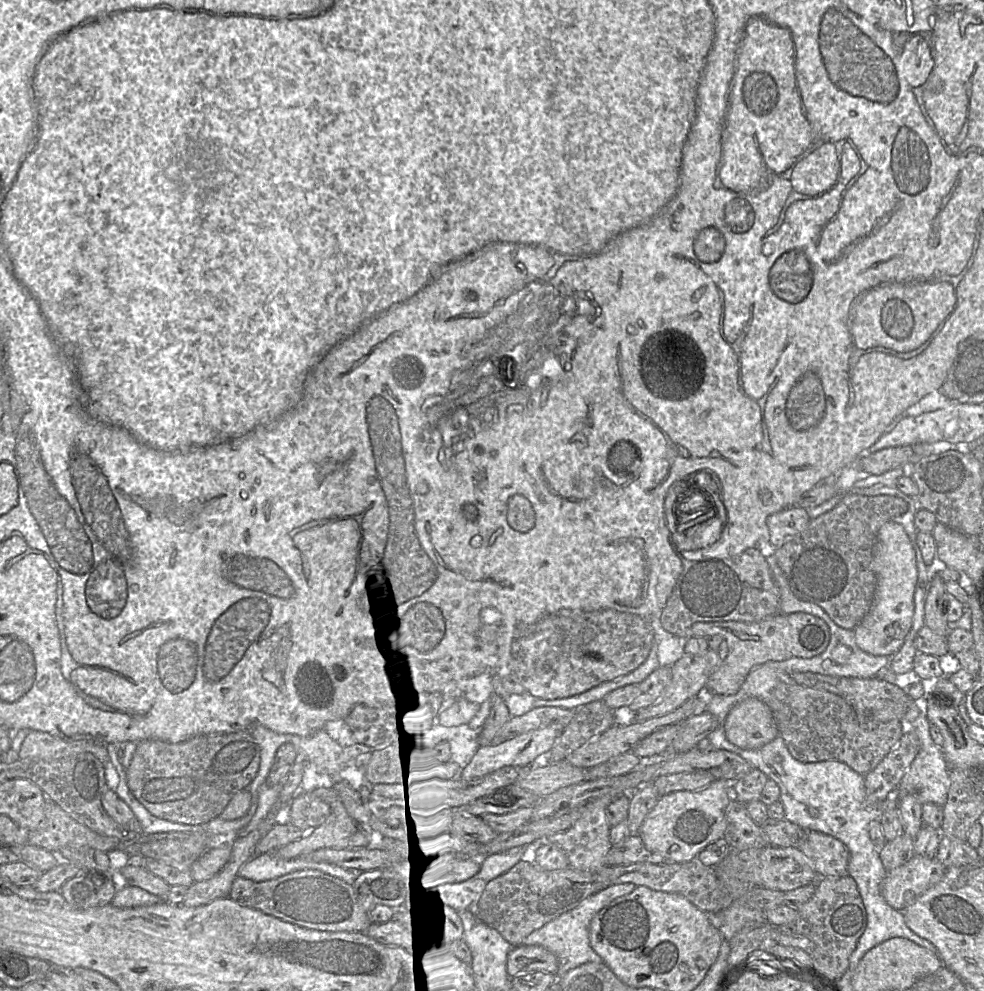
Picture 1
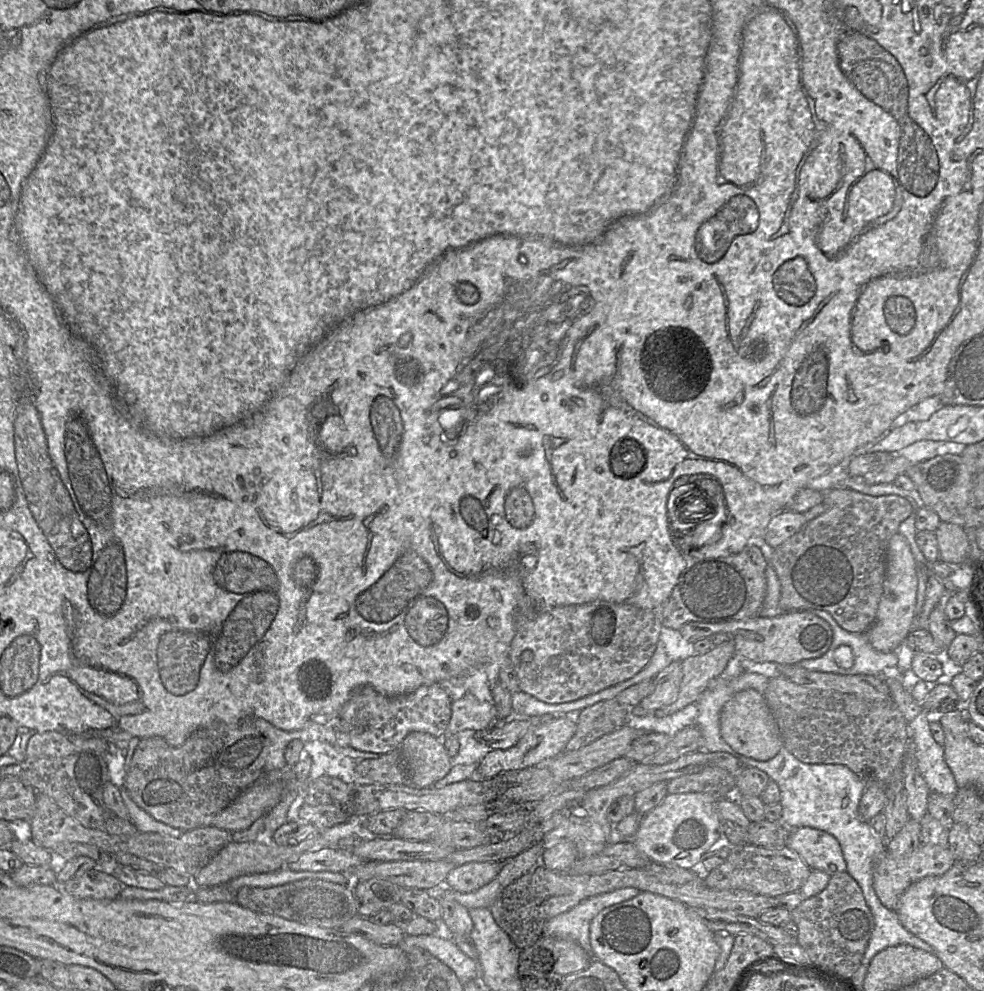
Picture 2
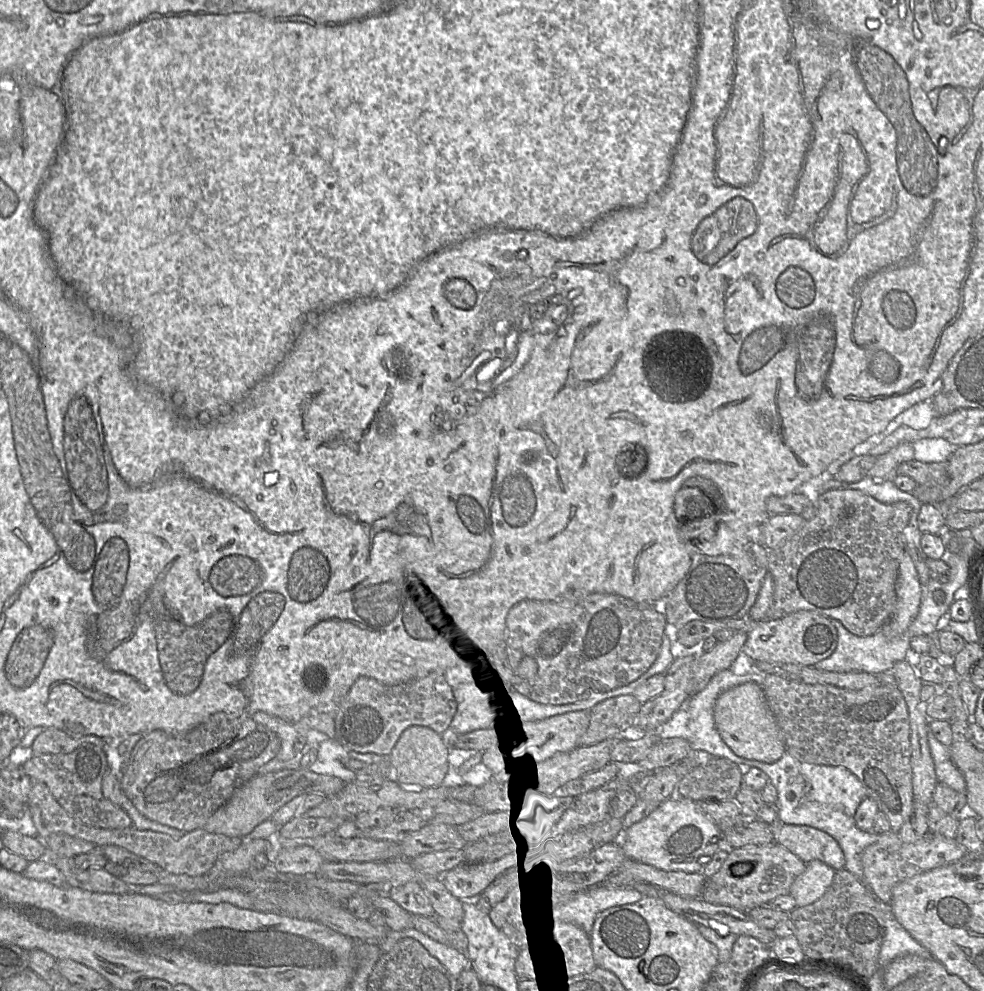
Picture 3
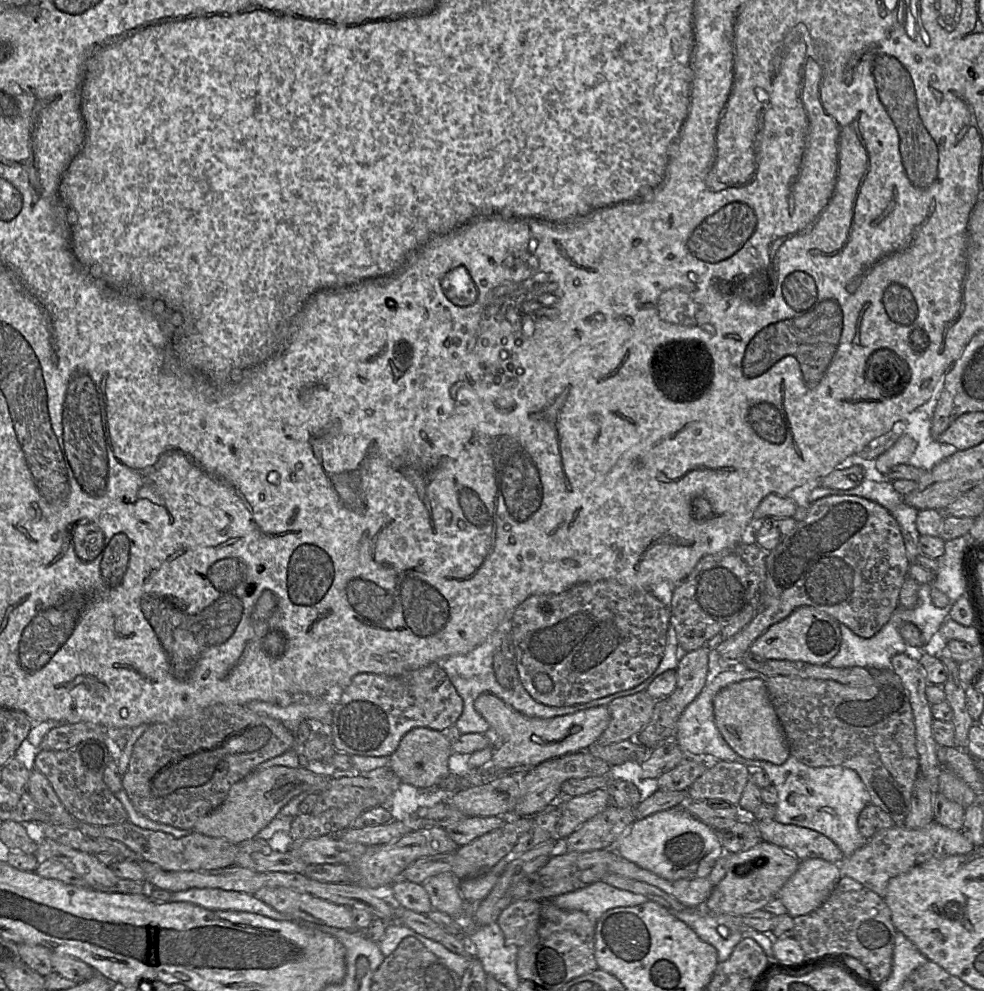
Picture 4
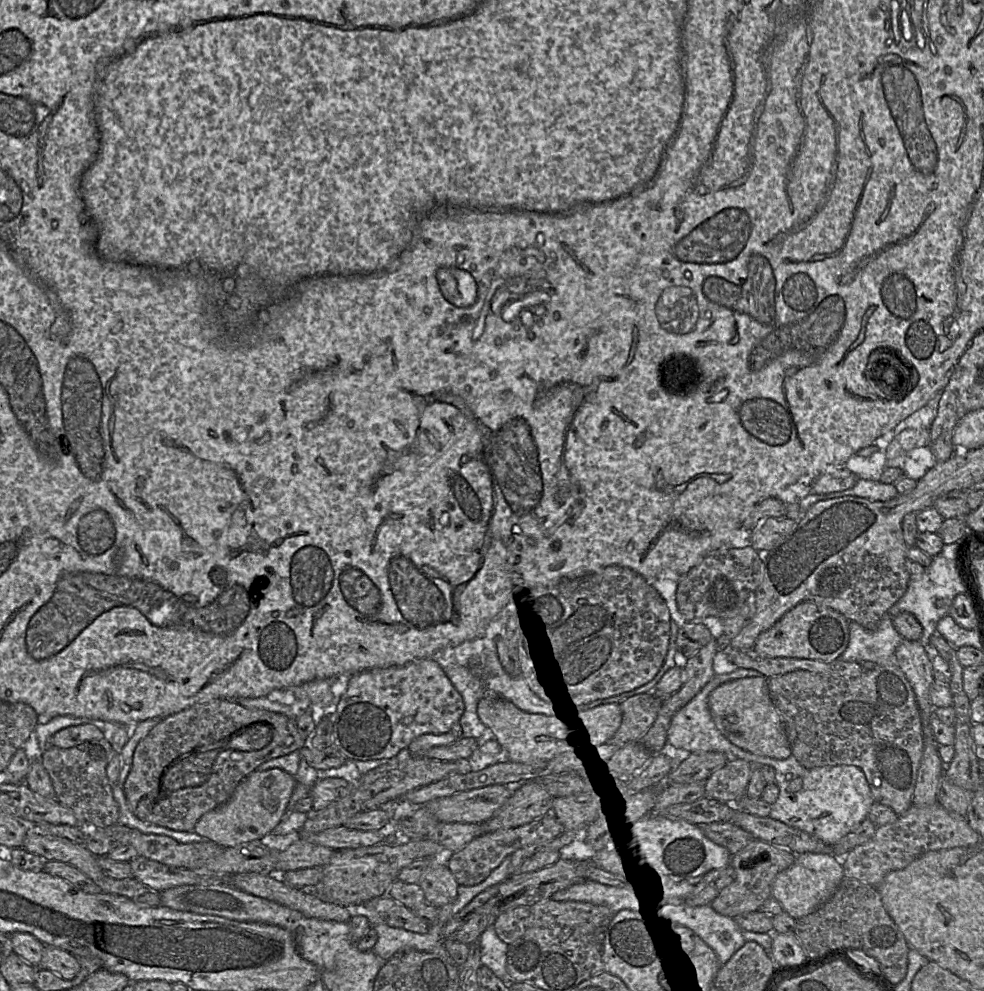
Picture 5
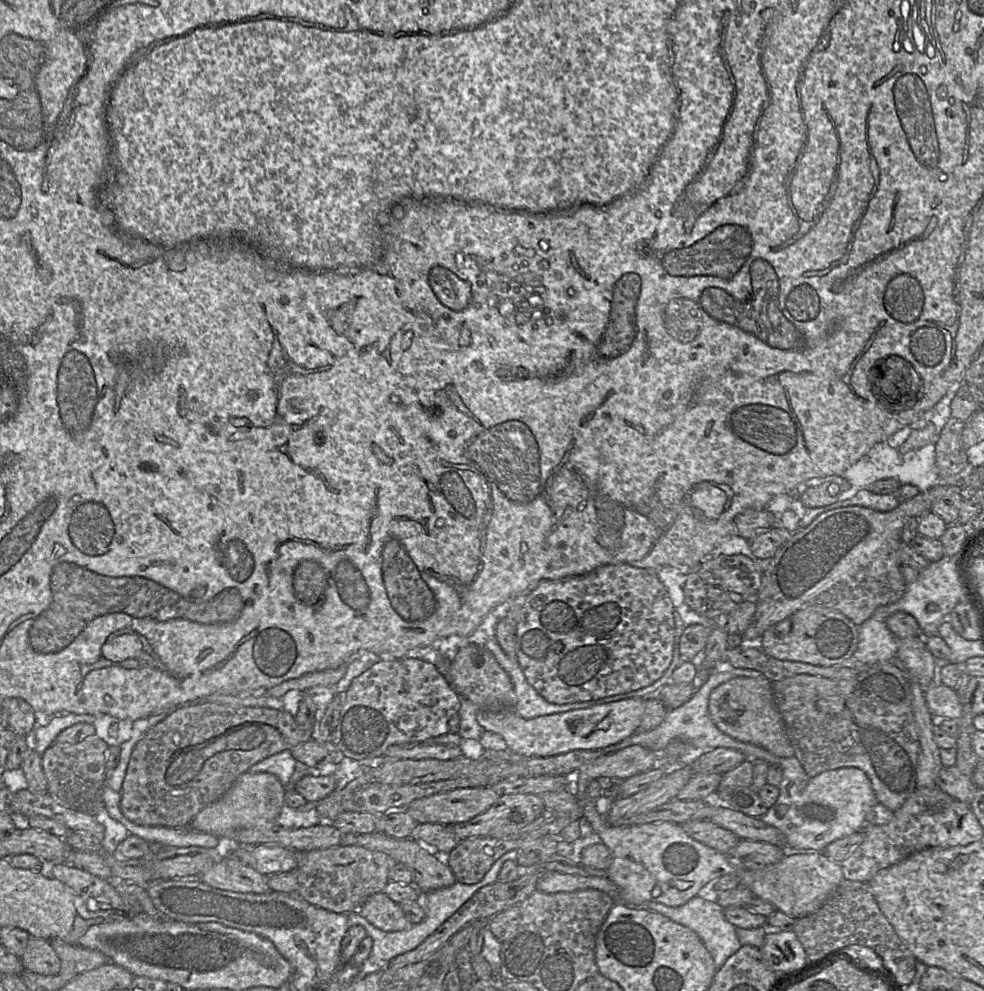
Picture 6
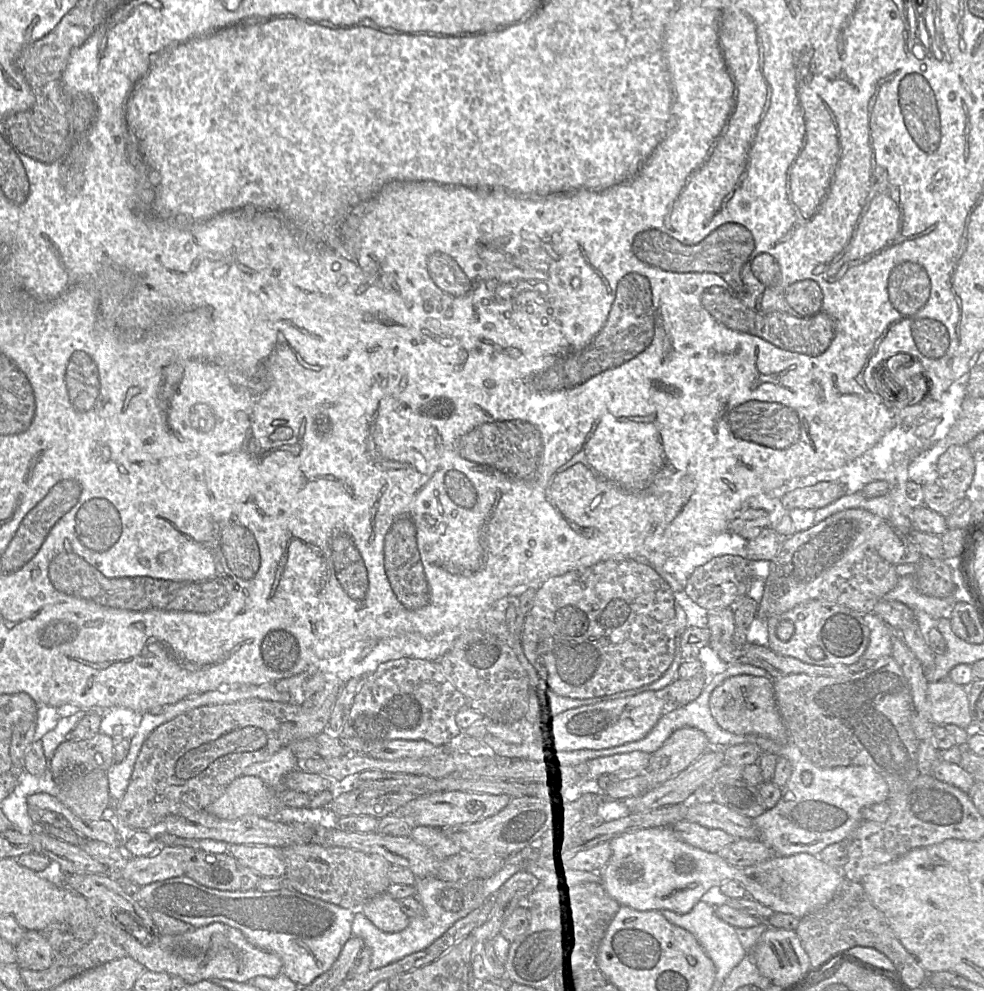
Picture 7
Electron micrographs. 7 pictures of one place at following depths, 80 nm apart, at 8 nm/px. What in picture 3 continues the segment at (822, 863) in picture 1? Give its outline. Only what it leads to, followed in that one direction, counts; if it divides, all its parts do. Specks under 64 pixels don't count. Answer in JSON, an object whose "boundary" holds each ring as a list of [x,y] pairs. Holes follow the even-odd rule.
{"boundary":[[[776,822],[771,825],[774,843],[788,849],[804,863],[820,860],[838,871],[845,869],[844,853],[829,834],[806,825]]]}

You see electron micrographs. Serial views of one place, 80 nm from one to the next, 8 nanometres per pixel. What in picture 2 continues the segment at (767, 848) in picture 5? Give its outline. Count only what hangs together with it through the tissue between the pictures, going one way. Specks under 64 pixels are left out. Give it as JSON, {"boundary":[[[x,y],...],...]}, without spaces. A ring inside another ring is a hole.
{"boundary":[[[742,844],[730,848],[726,860],[705,874],[704,883],[712,889],[743,889],[755,894],[779,896],[799,891],[808,879],[811,869],[798,853],[784,846],[779,849],[767,849],[753,844]]]}

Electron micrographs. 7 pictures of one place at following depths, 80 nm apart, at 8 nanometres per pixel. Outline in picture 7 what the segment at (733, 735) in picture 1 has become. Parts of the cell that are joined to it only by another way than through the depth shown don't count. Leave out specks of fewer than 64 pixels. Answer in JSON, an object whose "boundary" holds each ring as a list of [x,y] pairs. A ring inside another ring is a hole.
{"boundary":[[[747,674],[732,676],[713,690],[709,705],[713,718],[728,732],[738,735],[759,735],[779,745],[789,741],[786,726],[775,701],[773,680],[768,677]]]}

